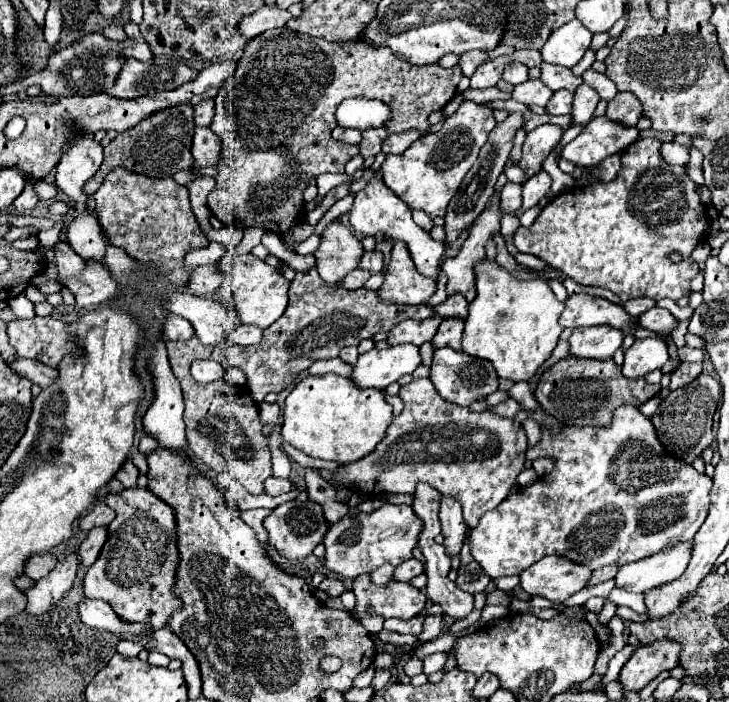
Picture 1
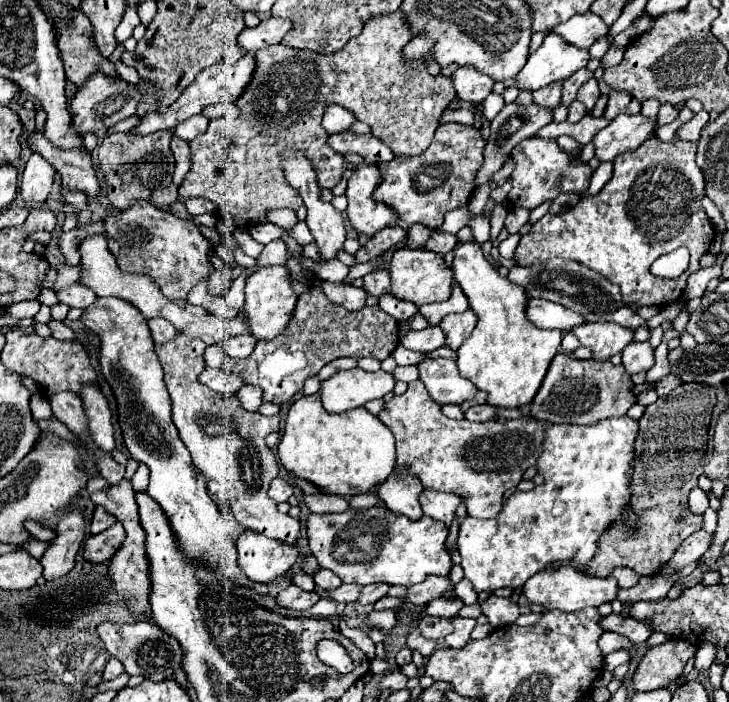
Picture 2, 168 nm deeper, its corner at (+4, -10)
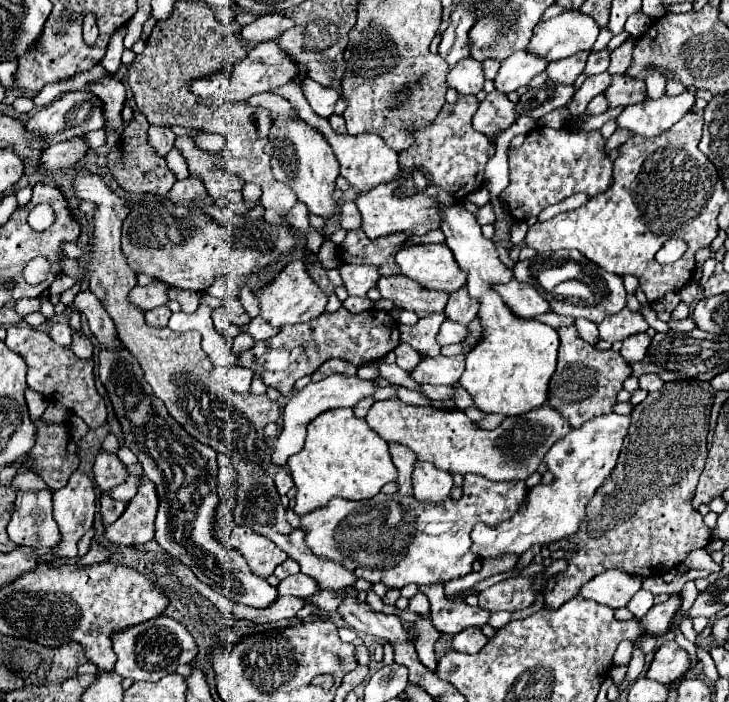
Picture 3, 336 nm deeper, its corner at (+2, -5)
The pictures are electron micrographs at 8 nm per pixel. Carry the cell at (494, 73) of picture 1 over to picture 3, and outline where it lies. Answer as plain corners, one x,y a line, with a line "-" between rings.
474,58
460,60
450,72
448,72
448,86
458,90
458,94
478,94
484,84
484,72
482,64

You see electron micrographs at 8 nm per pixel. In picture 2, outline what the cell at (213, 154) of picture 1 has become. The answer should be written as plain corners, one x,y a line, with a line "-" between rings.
174,137
172,139
172,151
174,151
174,159
176,159
176,171
174,171
174,185
180,185
184,181
184,175
190,171
192,167
192,153
190,153
190,143

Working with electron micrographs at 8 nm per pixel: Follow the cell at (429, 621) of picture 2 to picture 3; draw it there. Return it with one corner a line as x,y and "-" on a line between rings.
440,584
422,586
420,592
424,592
432,606
432,624
438,632
444,634
458,634
464,628
476,626
482,628
488,624
490,612
482,610
480,606
468,606
466,602
450,602
440,592

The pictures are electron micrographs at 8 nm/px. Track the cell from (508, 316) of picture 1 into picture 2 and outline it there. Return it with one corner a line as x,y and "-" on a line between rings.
478,243
456,245
452,271
454,281
460,283
464,295
468,297
470,309
478,317
472,335
458,349
456,363
460,375
472,379
478,389
488,391
486,403
490,405
528,405
540,389
550,361
558,353
562,331
544,331
528,321
524,311
524,307
528,305
528,295
524,295
524,287
510,283
506,277
500,277
490,261
484,257

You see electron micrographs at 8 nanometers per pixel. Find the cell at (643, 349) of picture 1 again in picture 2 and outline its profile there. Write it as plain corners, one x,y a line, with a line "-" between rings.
628,343
622,351
622,365
628,375
646,373
654,365
654,349
650,343

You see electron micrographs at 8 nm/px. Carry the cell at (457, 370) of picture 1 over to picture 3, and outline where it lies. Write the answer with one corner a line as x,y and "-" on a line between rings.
434,356
422,358
422,362
410,372
410,376
418,384
440,384
440,386
454,386
458,384
464,372
464,356

